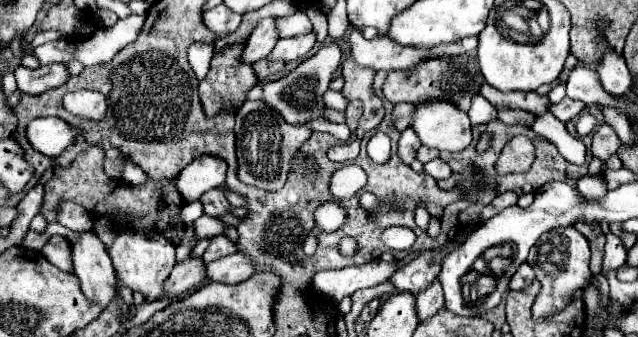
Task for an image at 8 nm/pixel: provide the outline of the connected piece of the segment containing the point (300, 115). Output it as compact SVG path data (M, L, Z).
M336 43L320 47L314 57L302 61L286 77L272 81L272 83L266 83L264 85L264 101L270 107L276 107L276 111L280 111L280 115L284 115L284 119L288 119L288 123L308 123L310 119L322 117L322 109L324 109L322 95L328 89L328 83L334 77L332 71L338 69L340 59L342 59L342 51Z

